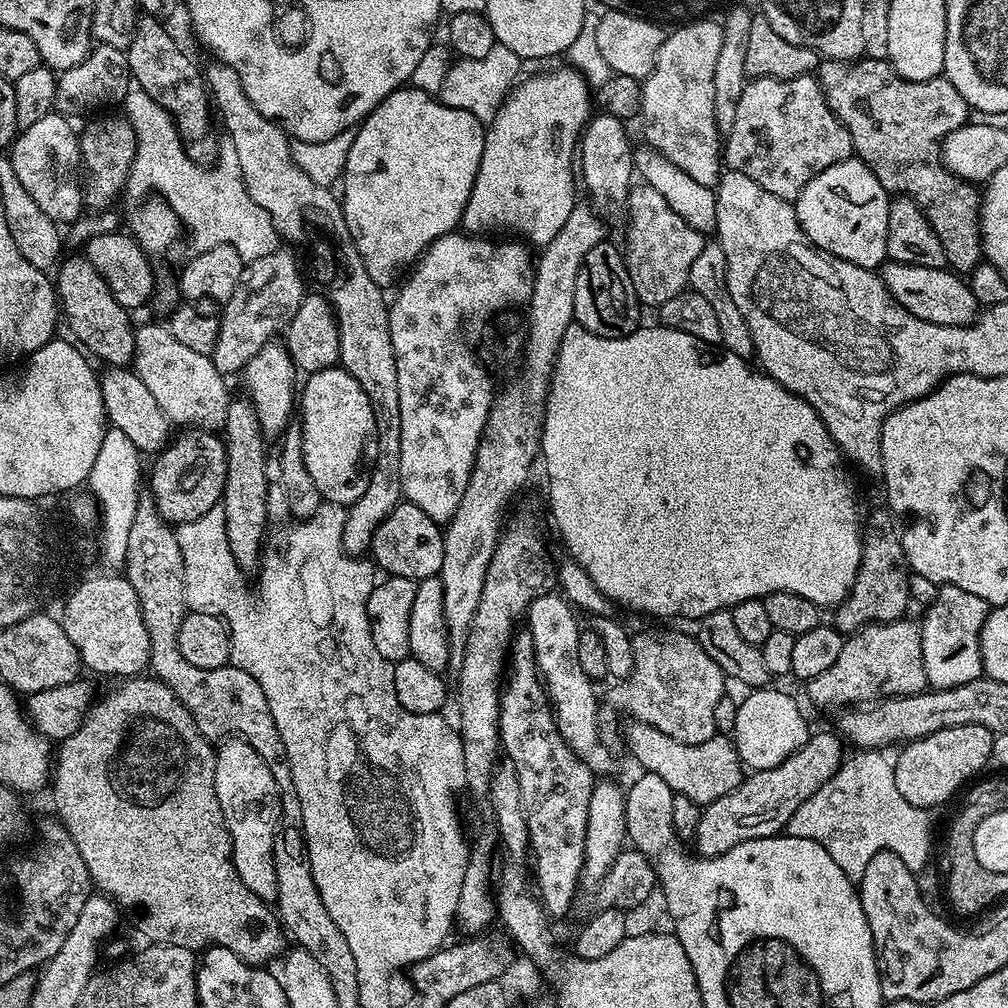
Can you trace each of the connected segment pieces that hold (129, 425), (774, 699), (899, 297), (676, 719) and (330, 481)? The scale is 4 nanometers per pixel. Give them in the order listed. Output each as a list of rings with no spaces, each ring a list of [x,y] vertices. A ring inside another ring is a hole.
[[[108,366],[103,370],[105,372],[100,376],[100,389],[107,423],[122,430],[122,434],[134,442],[141,454],[163,452],[174,435],[174,425],[166,418],[166,414],[162,414],[162,406],[158,406],[158,401],[150,395],[146,382],[142,382],[139,374],[128,366]]]
[[[753,689],[749,699],[736,707],[732,741],[741,763],[751,771],[780,765],[812,735],[797,702],[780,690],[770,689]]]
[[[888,260],[879,269],[878,275],[888,293],[907,312],[914,314],[914,318],[922,318],[922,322],[934,322],[938,326],[962,326],[971,324],[978,315],[971,283],[947,267],[910,266],[897,260]]]
[[[640,632],[632,636],[632,650],[634,656],[634,666],[632,673],[625,680],[619,681],[612,692],[612,700],[633,720],[640,721],[641,724],[649,724],[662,734],[670,734],[670,738],[678,738],[678,742],[687,744],[697,744],[706,742],[712,736],[717,735],[714,726],[714,710],[718,707],[718,702],[725,695],[723,682],[725,674],[702,650],[700,643],[691,635],[683,636],[680,632],[664,632],[659,636],[656,632]]]
[[[339,366],[318,370],[311,373],[303,381],[298,392],[298,416],[302,425],[302,454],[306,458],[306,470],[310,470],[310,478],[314,478],[314,486],[318,486],[321,497],[330,504],[345,506],[358,502],[362,498],[366,486],[370,482],[372,462],[376,455],[376,423],[374,410],[370,406],[370,398],[366,398],[366,390],[358,386],[358,382],[345,368]]]

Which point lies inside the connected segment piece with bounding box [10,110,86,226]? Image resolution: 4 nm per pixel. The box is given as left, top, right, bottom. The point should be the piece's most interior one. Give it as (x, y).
(33, 156)

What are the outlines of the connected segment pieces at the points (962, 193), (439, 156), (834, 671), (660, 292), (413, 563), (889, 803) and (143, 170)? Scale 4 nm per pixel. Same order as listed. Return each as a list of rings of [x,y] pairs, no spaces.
[[[861,58],[859,60],[829,60],[821,59],[820,67],[816,69],[814,75],[820,81],[820,92],[826,98],[828,109],[835,114],[842,122],[844,131],[850,134],[852,139],[852,151],[864,164],[868,165],[868,169],[874,174],[874,178],[878,178],[878,182],[882,182],[882,186],[890,194],[899,194],[908,196],[917,204],[918,207],[926,214],[926,218],[930,222],[930,226],[934,226],[934,234],[938,234],[938,242],[942,242],[942,250],[948,255],[948,264],[951,265],[957,273],[970,274],[980,263],[982,263],[982,245],[980,243],[980,205],[982,203],[982,192],[975,184],[969,184],[967,180],[960,180],[952,173],[944,164],[944,140],[954,130],[958,130],[963,124],[969,123],[969,106],[966,98],[962,98],[962,94],[958,94],[958,90],[954,90],[954,86],[943,75],[930,78],[926,82],[910,82],[906,78],[902,78],[893,70],[892,65],[887,59],[868,60],[869,58]]]
[[[411,86],[391,92],[365,120],[360,121],[344,167],[342,203],[346,226],[350,226],[350,238],[354,238],[354,246],[358,246],[366,274],[370,274],[376,284],[395,285],[434,241],[447,232],[457,231],[478,178],[485,131],[486,124],[481,117],[441,104],[433,93]]]
[[[901,618],[888,624],[868,624],[845,639],[838,658],[818,678],[807,681],[808,696],[820,708],[843,710],[849,706],[867,706],[889,696],[913,696],[928,688],[926,662],[922,662],[922,634],[914,619]]]
[[[643,182],[628,189],[627,212],[628,248],[623,249],[623,254],[630,282],[641,305],[648,307],[649,304],[652,310],[656,310],[688,288],[690,266],[694,266],[694,258],[698,258],[698,253],[704,249],[706,236],[694,230],[694,226],[682,222],[681,216],[670,210],[666,198]]]
[[[402,502],[381,522],[378,530],[374,530],[370,556],[381,573],[419,582],[440,575],[443,541],[441,525],[422,514],[418,506]]]
[[[856,750],[841,763],[840,768],[817,792],[810,794],[798,810],[790,818],[786,832],[794,838],[810,838],[810,842],[818,842],[838,866],[842,866],[842,874],[853,882],[858,882],[874,854],[879,852],[893,852],[906,862],[910,871],[917,874],[928,864],[928,855],[932,852],[932,820],[927,811],[902,798],[894,783],[895,763],[884,757],[885,753],[880,750]]]
[[[138,86],[128,90],[122,108],[137,138],[136,160],[128,175],[126,192],[140,202],[153,188],[156,191],[153,193],[170,205],[174,214],[178,214],[186,240],[188,236],[192,243],[193,253],[205,252],[219,244],[229,244],[247,262],[262,258],[281,247],[280,233],[273,226],[270,214],[266,214],[266,210],[262,210],[254,198],[250,198],[240,173],[238,158],[231,150],[221,151],[211,166],[201,166],[191,160],[184,152],[184,143],[180,141],[172,117],[158,102],[154,102],[154,98],[150,98],[150,94],[146,94],[146,90]]]

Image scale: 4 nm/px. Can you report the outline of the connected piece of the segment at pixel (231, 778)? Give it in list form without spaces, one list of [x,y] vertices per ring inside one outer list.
[[[225,739],[216,748],[214,794],[218,794],[218,806],[222,806],[232,839],[232,861],[238,878],[242,878],[246,890],[258,894],[258,898],[275,901],[278,877],[274,871],[274,838],[280,828],[280,787],[274,782],[274,774],[270,774],[270,766],[262,762],[258,750],[245,740]]]

